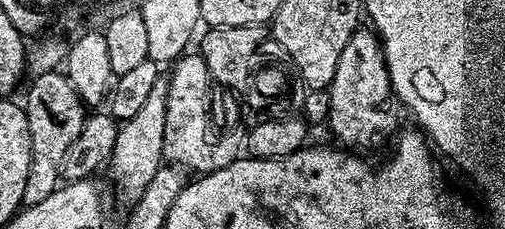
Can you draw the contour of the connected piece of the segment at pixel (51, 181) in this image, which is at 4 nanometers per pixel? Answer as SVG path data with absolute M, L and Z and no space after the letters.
M61 71L42 74L31 79L29 84L24 107L28 118L32 154L28 182L24 182L22 203L31 208L36 206L36 202L44 202L44 198L48 198L48 194L52 194L60 186L64 154L68 154L68 146L72 146L72 142L76 142L76 137L80 135L80 126L84 126L88 108L76 94L72 82Z

